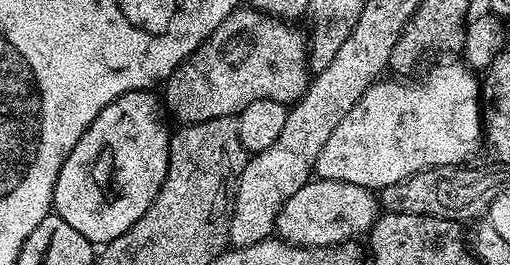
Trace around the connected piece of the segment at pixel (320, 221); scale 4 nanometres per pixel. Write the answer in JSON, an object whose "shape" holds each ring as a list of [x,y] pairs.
{"shape":[[[313,178],[306,185],[302,185],[302,189],[298,189],[298,193],[294,193],[290,201],[286,201],[286,205],[282,205],[276,218],[275,234],[285,244],[294,247],[339,247],[355,240],[352,239],[355,235],[363,236],[371,231],[377,218],[378,199],[369,188],[362,185],[350,185],[346,181]]]}

